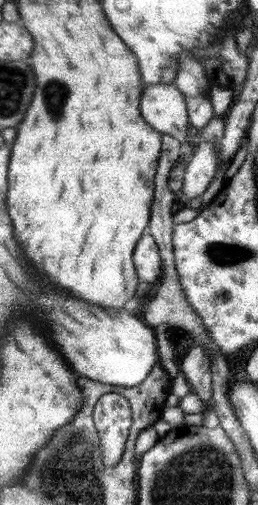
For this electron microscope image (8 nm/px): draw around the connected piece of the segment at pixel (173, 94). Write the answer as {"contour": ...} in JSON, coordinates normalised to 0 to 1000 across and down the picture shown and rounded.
{"contour":[[[671,164],[554,170],[543,224],[574,248],[624,265],[663,267],[702,283],[702,307],[760,303],[760,285],[721,267],[733,232],[702,180]]]}

